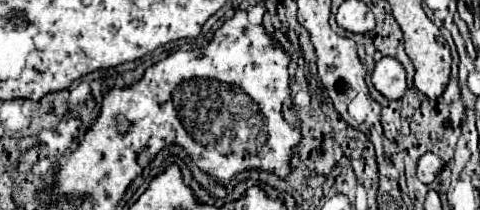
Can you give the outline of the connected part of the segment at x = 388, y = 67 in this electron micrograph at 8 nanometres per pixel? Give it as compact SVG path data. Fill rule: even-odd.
M382 57L372 71L374 87L386 99L400 99L406 91L406 69L394 57Z

